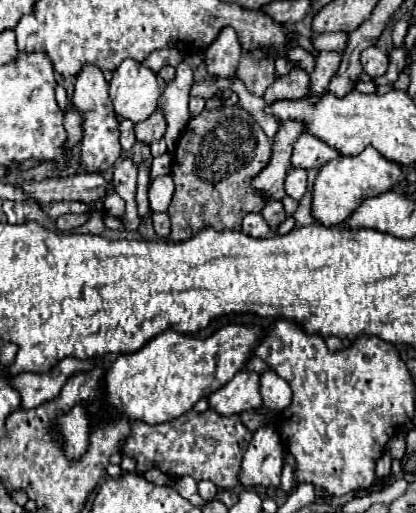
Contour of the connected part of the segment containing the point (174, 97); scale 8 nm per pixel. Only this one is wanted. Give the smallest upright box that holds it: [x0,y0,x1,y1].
[160,62,194,152]

